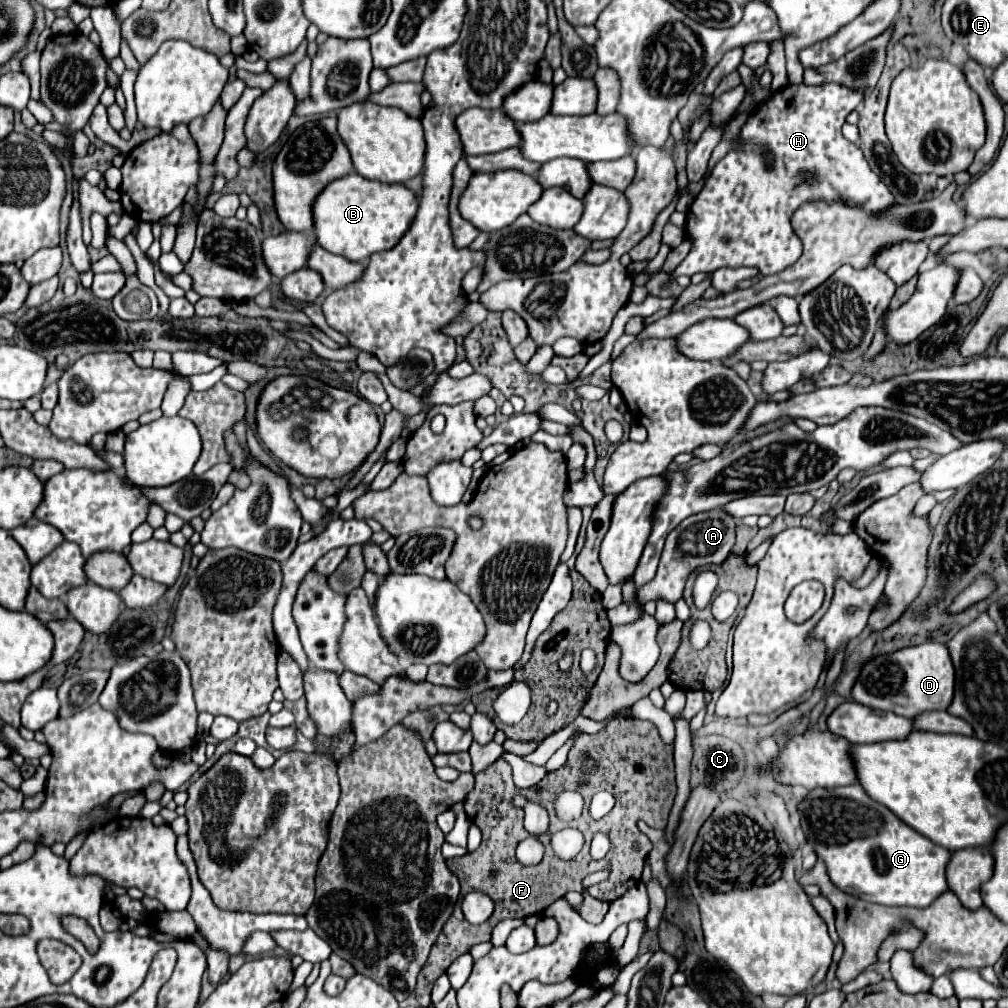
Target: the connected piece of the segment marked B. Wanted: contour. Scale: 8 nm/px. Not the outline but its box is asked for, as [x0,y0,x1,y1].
[312,172,418,262]

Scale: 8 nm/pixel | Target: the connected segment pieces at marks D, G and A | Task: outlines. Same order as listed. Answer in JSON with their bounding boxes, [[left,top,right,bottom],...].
[[852,642,954,718],[800,784,950,908],[636,510,736,606]]

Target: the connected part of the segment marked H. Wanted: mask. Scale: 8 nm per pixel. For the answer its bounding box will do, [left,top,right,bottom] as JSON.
[672,84,894,278]

